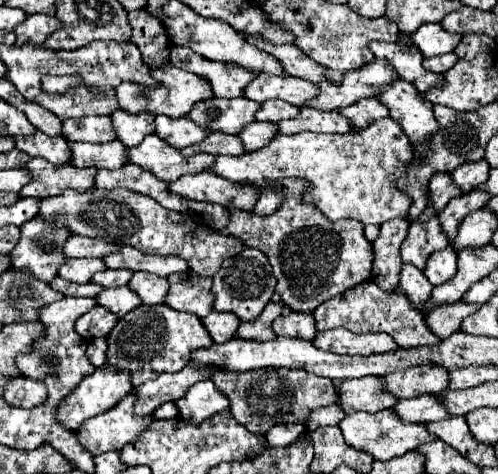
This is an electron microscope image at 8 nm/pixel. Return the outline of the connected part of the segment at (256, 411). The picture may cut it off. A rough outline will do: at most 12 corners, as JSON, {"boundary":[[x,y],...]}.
{"boundary":[[301,369],[217,371],[231,417],[255,435],[307,423],[337,399]]}

